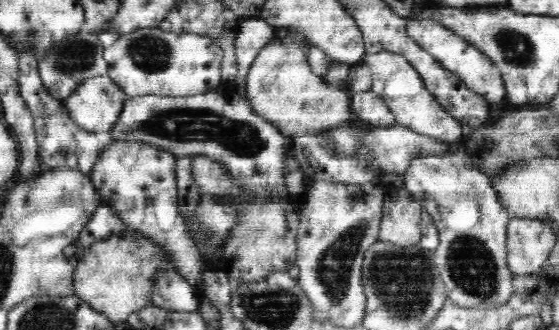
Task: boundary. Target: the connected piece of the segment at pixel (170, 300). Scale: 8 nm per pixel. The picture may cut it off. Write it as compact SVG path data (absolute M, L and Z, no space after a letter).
M161 269L151 291L152 304L164 309L198 312L193 289L176 270Z

